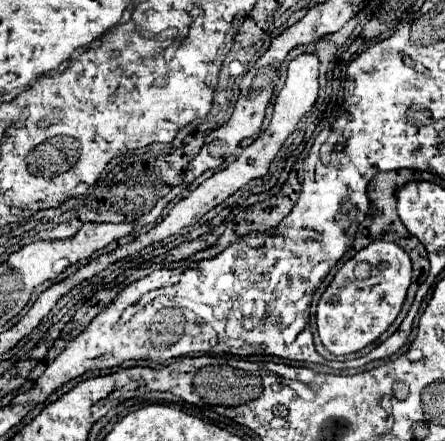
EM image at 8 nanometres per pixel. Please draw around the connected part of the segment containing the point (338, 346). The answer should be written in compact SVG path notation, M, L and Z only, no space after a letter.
M376 240L352 256L324 290L316 326L324 348L334 356L358 352L372 344L396 320L410 286L410 258L394 242Z

